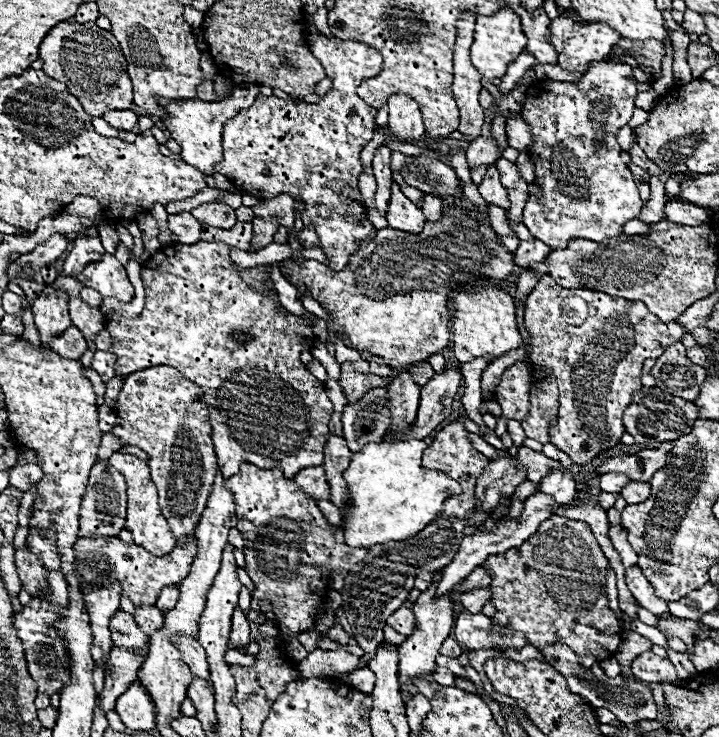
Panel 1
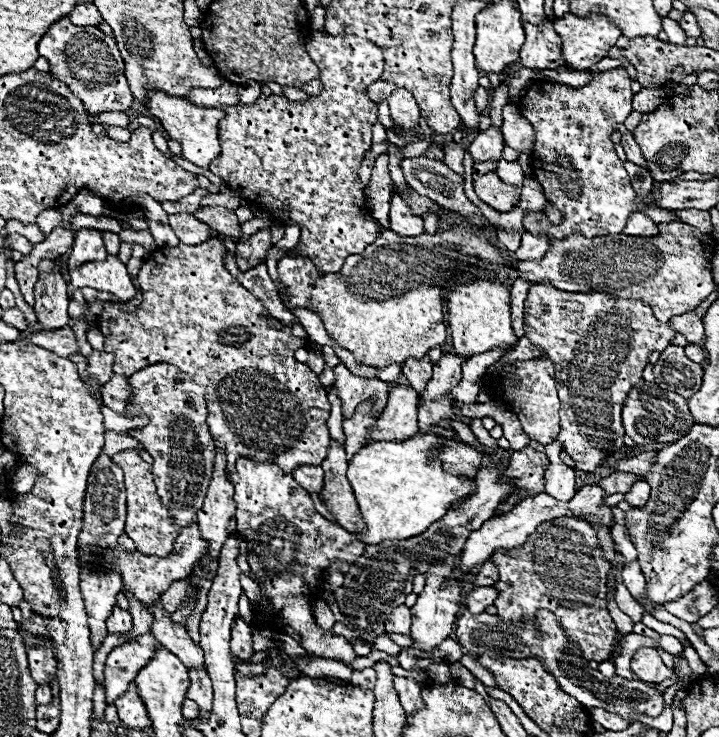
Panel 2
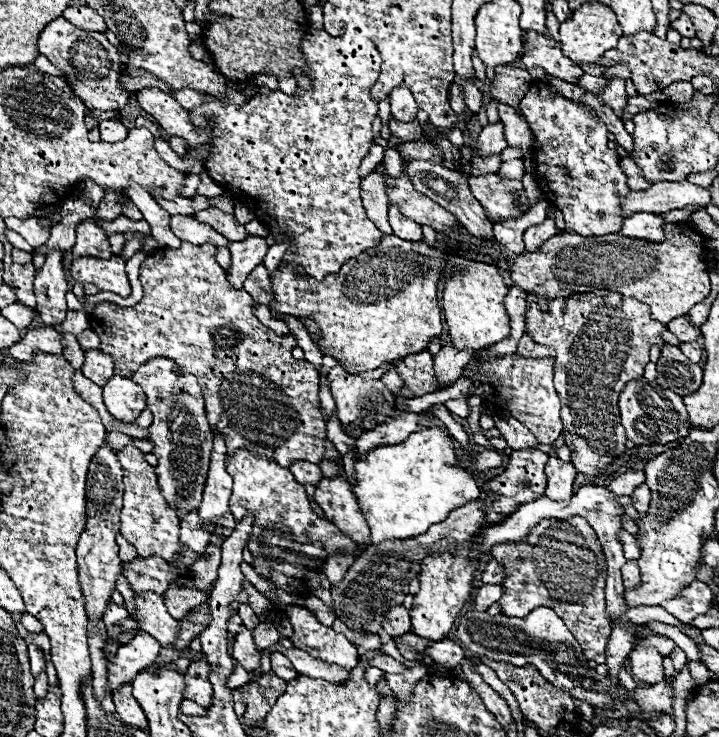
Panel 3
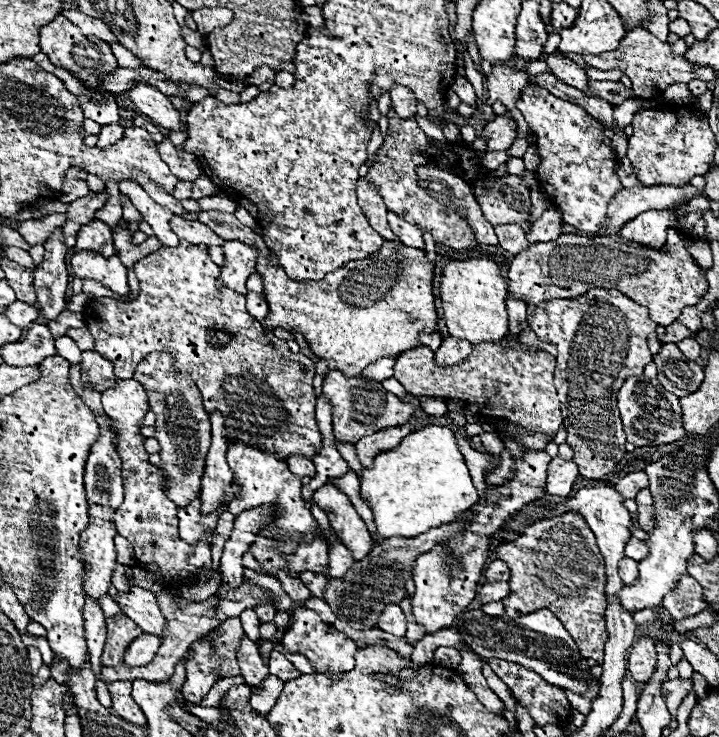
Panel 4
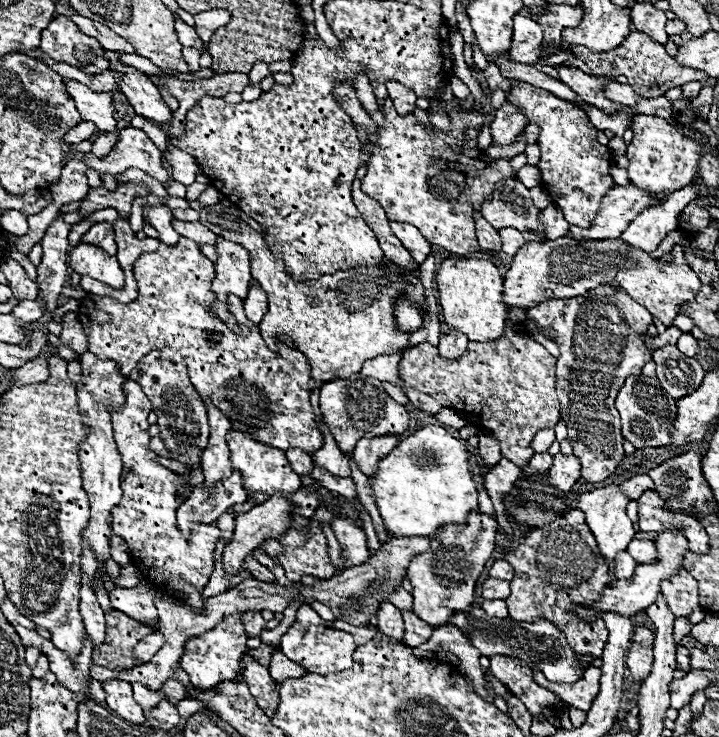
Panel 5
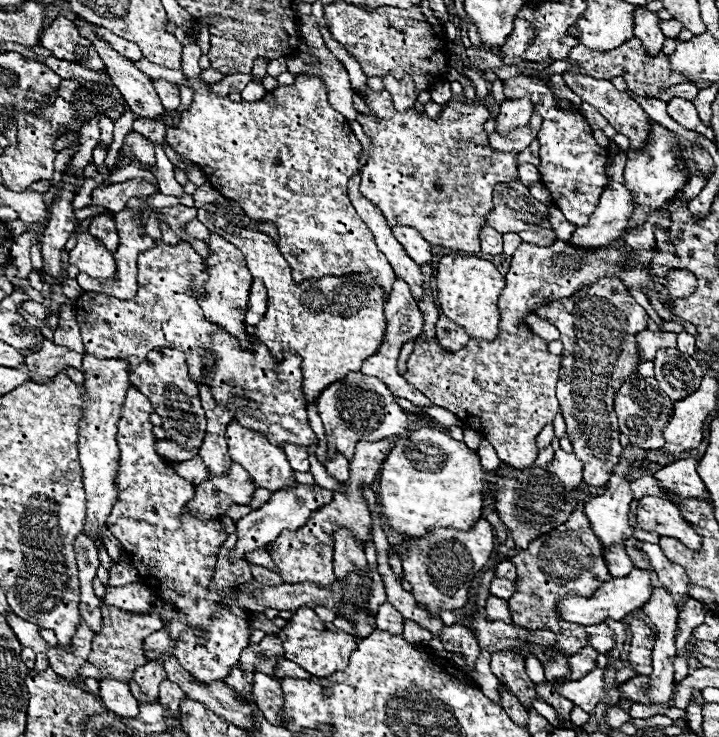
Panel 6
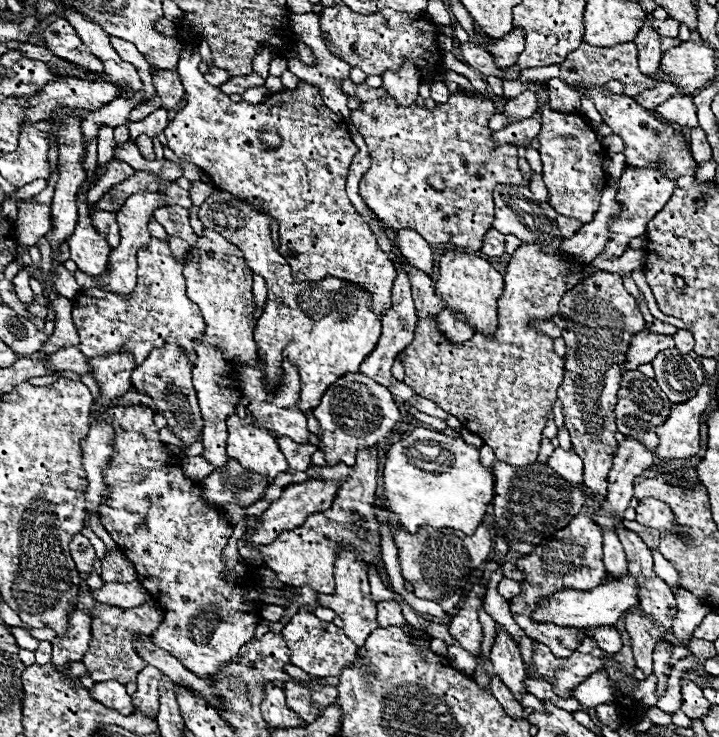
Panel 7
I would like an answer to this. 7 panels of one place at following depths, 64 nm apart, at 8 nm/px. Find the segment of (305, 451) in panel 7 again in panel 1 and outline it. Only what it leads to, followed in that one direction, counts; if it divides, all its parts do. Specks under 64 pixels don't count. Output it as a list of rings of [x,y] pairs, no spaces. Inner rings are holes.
[[[304,468],[300,470],[294,480],[300,484],[300,488],[310,494],[314,500],[328,500],[330,498],[330,488],[324,476],[324,468]]]

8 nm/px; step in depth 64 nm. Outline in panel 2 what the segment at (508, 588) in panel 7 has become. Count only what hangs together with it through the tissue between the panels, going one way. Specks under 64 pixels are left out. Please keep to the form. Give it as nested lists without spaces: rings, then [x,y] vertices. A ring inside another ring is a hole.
[[[490,586],[490,588],[474,588],[464,598],[464,602],[472,614],[482,614],[488,606],[494,604],[496,598],[498,598],[498,590],[494,586]]]

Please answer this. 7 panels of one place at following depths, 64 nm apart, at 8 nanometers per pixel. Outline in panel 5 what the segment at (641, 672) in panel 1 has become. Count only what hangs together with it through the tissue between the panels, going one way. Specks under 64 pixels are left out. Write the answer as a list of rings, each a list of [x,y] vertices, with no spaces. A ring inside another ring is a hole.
[[[636,624],[626,664],[628,664],[632,678],[638,682],[646,680],[646,676],[652,670],[652,660],[654,660],[652,658],[652,644],[654,644],[654,632],[644,624]]]

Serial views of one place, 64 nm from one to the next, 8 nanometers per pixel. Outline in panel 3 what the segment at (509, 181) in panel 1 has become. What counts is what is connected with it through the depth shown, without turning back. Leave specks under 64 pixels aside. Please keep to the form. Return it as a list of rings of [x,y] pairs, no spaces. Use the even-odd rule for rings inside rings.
[[[508,160],[508,162],[504,162],[504,164],[500,166],[498,175],[502,178],[522,180],[522,176],[524,176],[524,166],[522,166],[522,160]]]

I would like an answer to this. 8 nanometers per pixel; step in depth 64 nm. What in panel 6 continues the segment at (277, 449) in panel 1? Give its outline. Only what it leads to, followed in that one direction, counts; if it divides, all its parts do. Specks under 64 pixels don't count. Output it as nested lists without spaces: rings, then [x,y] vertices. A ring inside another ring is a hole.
[[[156,240],[154,248],[138,254],[138,292],[132,300],[118,300],[100,292],[84,292],[74,302],[86,354],[96,358],[124,358],[134,368],[150,350],[174,344],[186,354],[191,379],[208,384],[214,392],[214,400],[236,412],[234,418],[242,426],[262,432],[278,446],[284,442],[300,446],[314,444],[316,434],[308,424],[302,394],[300,356],[286,354],[286,360],[278,364],[256,338],[254,350],[246,352],[238,348],[238,342],[232,340],[232,336],[204,320],[202,308],[194,298],[194,294],[202,294],[202,284],[206,284],[206,266],[190,244],[182,242],[170,246]],[[204,356],[210,356],[216,362],[208,370],[202,366]]]

